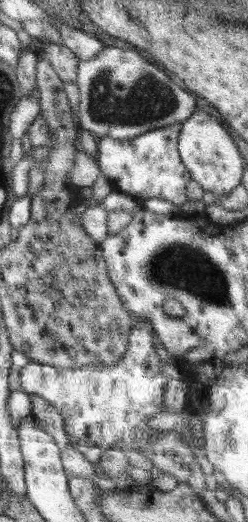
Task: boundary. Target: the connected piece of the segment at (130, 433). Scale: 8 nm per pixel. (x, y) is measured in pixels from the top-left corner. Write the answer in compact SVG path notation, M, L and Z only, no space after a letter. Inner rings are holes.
M136 322L131 326L125 353L111 365L65 369L31 360L20 371L22 390L53 404L64 417L66 433L79 445L91 443L104 452L124 442L138 452L138 447L158 433L148 428L146 421L165 410L162 394L168 379L160 371L161 361L154 345L156 336L150 322Z

